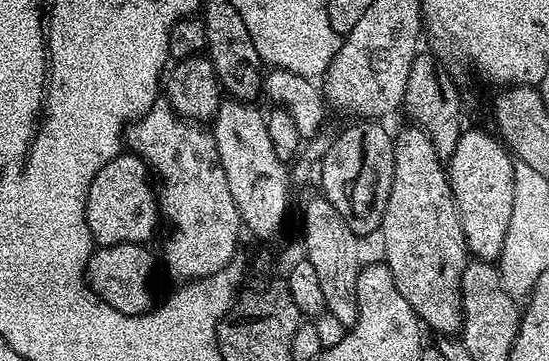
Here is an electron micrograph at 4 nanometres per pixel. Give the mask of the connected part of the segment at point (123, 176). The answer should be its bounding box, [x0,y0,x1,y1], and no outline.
[85,153,159,247]

